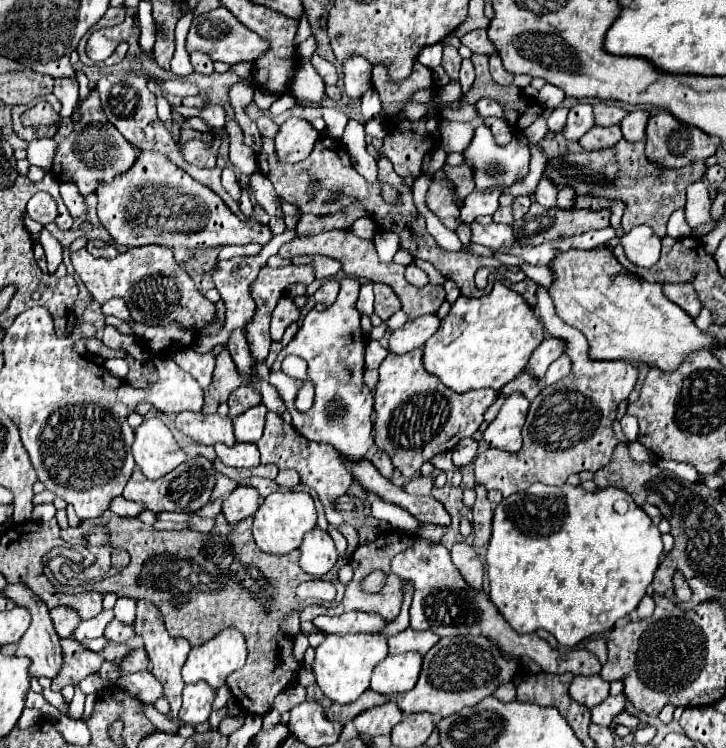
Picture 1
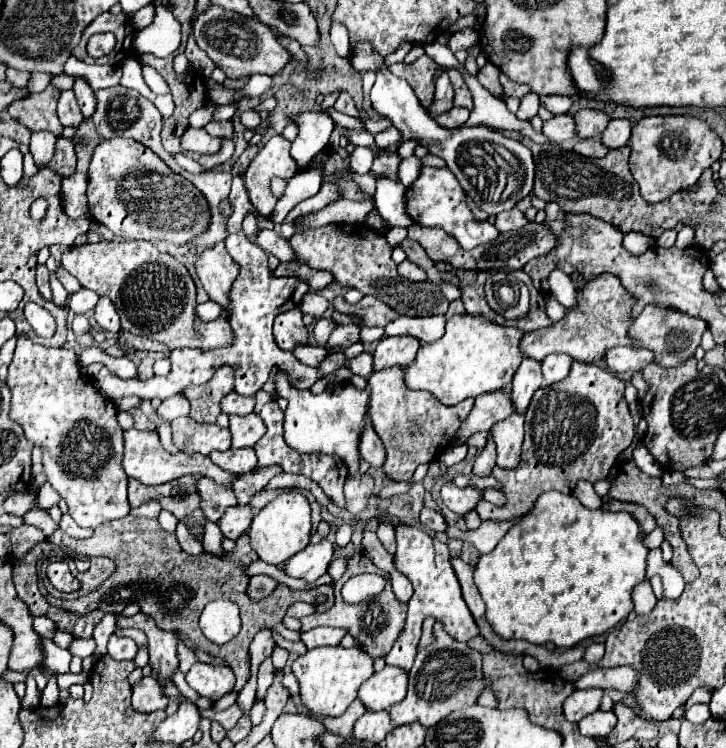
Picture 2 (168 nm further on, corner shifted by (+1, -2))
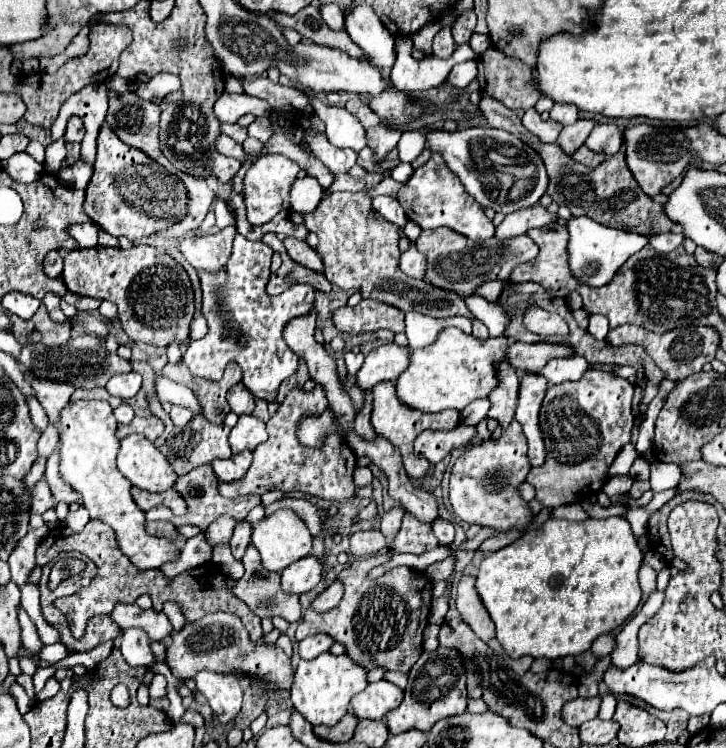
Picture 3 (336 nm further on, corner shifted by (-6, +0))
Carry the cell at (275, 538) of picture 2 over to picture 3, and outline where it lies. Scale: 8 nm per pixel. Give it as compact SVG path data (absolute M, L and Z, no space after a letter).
M279 509L273 515L265 517L263 521L253 525L253 535L251 535L251 545L259 551L261 555L261 565L267 571L283 571L287 565L307 557L311 553L311 533L307 529L307 525L289 509Z

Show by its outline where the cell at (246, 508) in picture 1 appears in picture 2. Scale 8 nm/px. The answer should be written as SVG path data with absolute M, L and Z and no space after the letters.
M234 505L234 507L228 507L222 515L222 519L218 521L222 533L228 537L228 539L238 539L244 531L248 531L252 523L252 505Z

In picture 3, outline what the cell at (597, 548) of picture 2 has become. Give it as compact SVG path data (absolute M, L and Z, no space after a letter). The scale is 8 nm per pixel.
M623 517L603 521L587 519L581 523L549 519L539 529L527 531L515 543L485 557L477 573L475 589L497 627L497 641L511 659L529 655L533 659L545 657L553 661L585 653L599 635L623 625L641 601L637 579L641 561L643 555L637 547L637 539Z

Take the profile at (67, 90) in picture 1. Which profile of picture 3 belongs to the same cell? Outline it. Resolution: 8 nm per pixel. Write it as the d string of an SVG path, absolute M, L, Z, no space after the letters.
M71 117L69 123L67 123L67 131L63 135L63 141L65 143L81 143L83 141L83 135L85 135L83 123L79 121L79 117Z

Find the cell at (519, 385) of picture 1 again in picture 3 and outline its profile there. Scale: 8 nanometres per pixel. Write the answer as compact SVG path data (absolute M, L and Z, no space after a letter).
M459 425L451 431L423 431L415 439L415 455L435 465L443 457L447 457L453 449L465 447L475 437L475 433L477 429L467 425Z

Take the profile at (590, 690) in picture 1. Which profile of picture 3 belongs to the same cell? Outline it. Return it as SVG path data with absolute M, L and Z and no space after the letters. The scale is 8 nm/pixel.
M591 697L591 699L575 699L563 705L563 721L569 723L571 727L581 727L585 721L595 719L597 711L601 705L601 697Z

